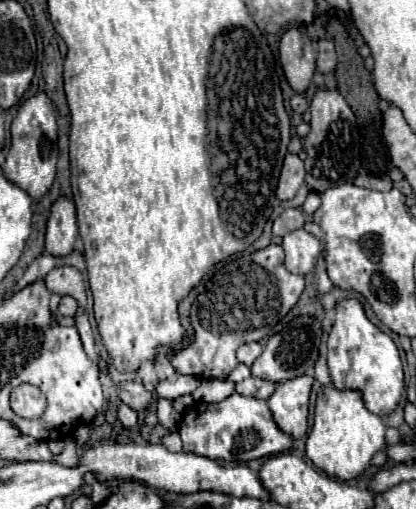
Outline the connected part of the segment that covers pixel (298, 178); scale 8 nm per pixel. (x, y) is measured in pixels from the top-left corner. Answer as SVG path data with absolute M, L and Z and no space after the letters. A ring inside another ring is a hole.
M286 154L284 166L282 166L282 176L278 180L278 196L280 196L280 200L292 198L302 182L304 182L304 162L296 154ZM288 184L292 184L296 188L286 188Z

